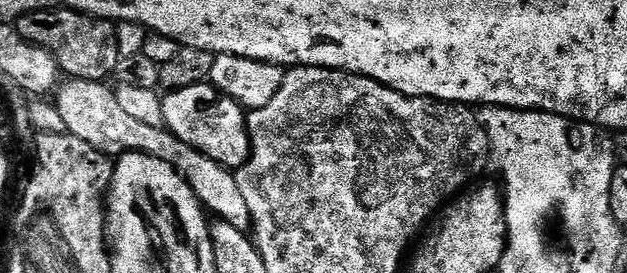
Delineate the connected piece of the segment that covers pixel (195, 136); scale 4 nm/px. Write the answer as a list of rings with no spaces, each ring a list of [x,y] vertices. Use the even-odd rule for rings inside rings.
[[[202,84],[166,93],[161,99],[163,108],[164,129],[170,130],[179,140],[183,140],[191,148],[203,152],[220,166],[240,168],[249,158],[249,127],[246,111],[226,94],[221,94],[212,84]]]

